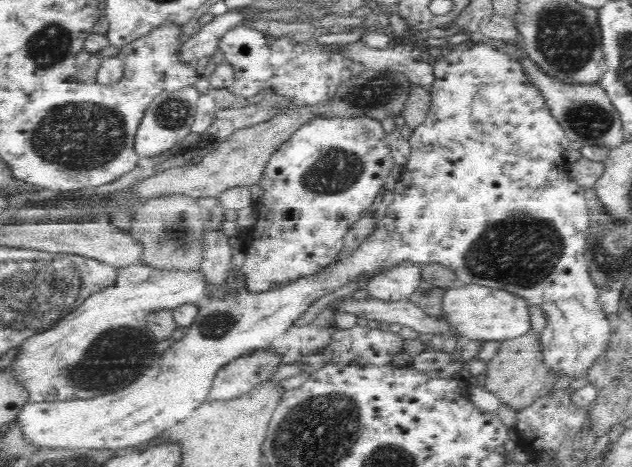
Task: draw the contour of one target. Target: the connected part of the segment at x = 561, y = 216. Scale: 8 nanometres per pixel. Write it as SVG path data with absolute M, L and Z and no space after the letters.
M469 41L461 43L453 47L451 53L443 56L434 56L431 58L431 63L435 71L435 84L433 84L433 90L431 90L431 106L429 114L425 117L425 120L416 126L413 130L413 134L409 136L408 141L411 145L411 156L405 161L405 164L401 166L401 176L399 181L396 183L392 193L394 194L392 203L381 211L380 219L369 235L365 235L364 239L348 253L344 255L338 255L332 261L321 265L312 273L305 273L304 275L295 277L292 281L285 284L275 285L268 289L261 289L260 291L251 291L249 289L240 289L234 296L225 294L222 297L213 298L208 301L204 306L201 306L197 313L197 318L193 324L186 329L186 336L179 341L170 341L168 344L163 346L161 350L161 358L156 358L153 362L153 366L141 374L137 380L133 380L129 386L117 390L117 392L111 392L111 394L105 394L105 396L97 396L97 398L83 398L71 399L67 401L55 401L55 402L43 402L33 403L30 402L21 410L20 415L17 416L17 420L23 424L23 431L29 439L39 443L41 448L45 447L87 447L87 448L127 448L132 447L133 444L141 442L141 440L149 440L149 436L155 436L157 432L181 422L183 418L187 418L197 406L201 406L203 402L207 402L207 392L211 391L214 380L217 373L221 368L224 368L229 362L240 358L243 355L249 354L251 351L259 348L270 347L272 342L275 341L281 334L284 334L294 326L295 321L315 302L319 300L321 296L329 294L334 290L339 290L351 282L361 280L361 278L371 278L375 274L381 274L381 272L387 272L389 268L395 268L399 264L417 264L418 266L427 266L427 264L440 264L445 268L449 268L455 272L457 278L455 285L460 284L476 284L479 286L486 286L489 288L503 290L510 292L515 296L523 299L529 307L538 308L545 316L547 324L545 329L539 334L540 341L542 344L542 352L544 360L549 368L559 371L559 374L565 374L572 378L578 378L585 375L586 369L595 362L595 358L603 352L603 348L606 346L607 340L610 339L610 321L608 320L608 314L603 309L599 296L601 288L593 282L588 271L588 258L587 258L587 246L589 238L589 226L590 226L590 212L586 201L584 186L577 184L568 175L569 163L565 160L565 152L571 148L573 143L571 139L566 138L564 131L561 126L557 124L557 121L551 118L551 115L546 110L546 104L544 99L532 86L530 82L522 74L520 64L514 56L503 53L503 50L498 45L493 45L488 42L483 43L471 43Z

